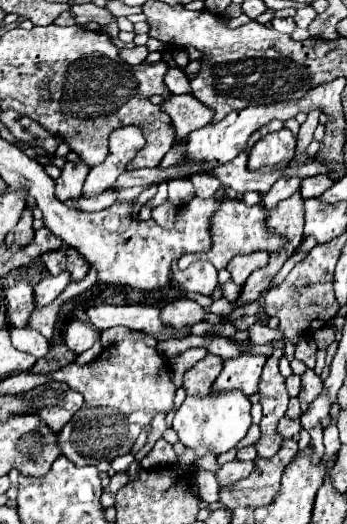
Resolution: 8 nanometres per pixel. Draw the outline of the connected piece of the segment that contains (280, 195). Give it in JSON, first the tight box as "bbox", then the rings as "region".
{"bbox":[262,177,300,211],"region":[[[290,177],[290,179],[278,179],[272,189],[262,197],[262,205],[270,211],[274,209],[282,199],[288,199],[292,193],[296,193],[300,189],[300,179],[298,177]]]}

